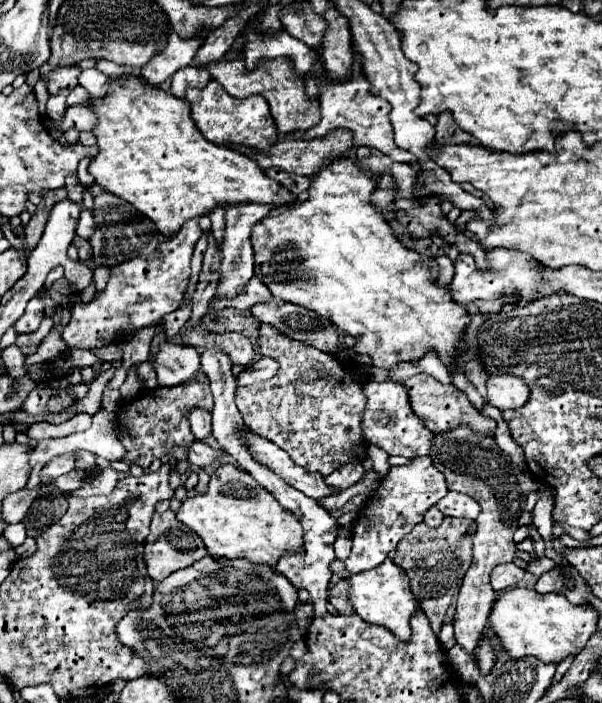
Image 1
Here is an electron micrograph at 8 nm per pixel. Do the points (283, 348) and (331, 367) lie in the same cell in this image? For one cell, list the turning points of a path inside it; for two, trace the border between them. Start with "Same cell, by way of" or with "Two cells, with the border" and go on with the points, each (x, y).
Same cell, by way of (308, 364)

